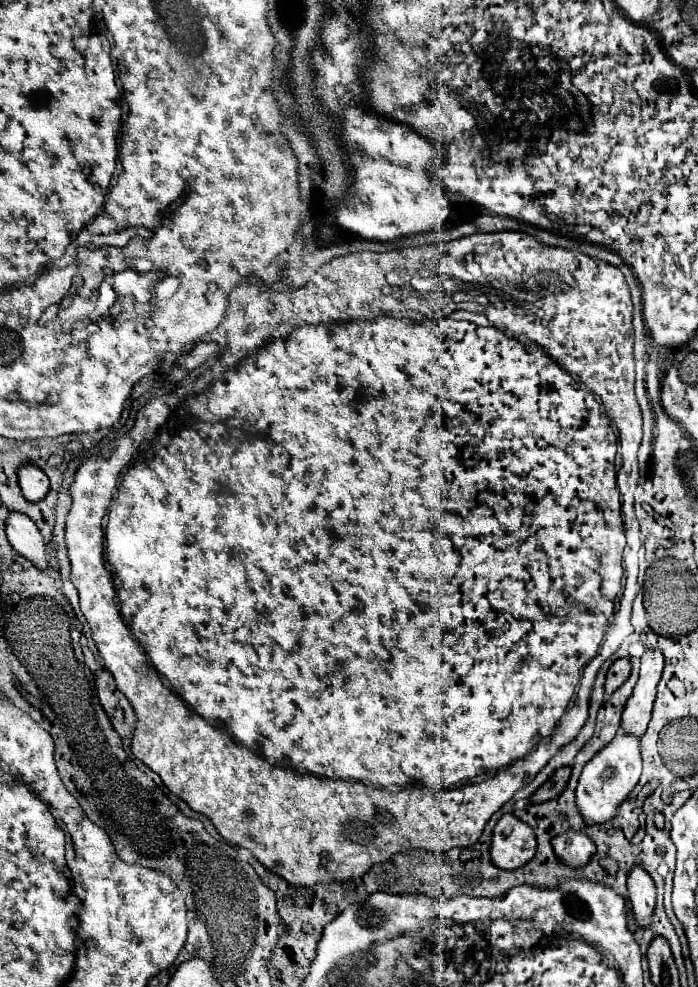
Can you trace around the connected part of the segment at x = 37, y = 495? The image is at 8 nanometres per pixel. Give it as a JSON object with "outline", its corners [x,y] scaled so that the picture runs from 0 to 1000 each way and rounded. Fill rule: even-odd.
{"outline":[[[33,468],[24,476],[24,484],[30,498],[42,509],[56,509],[70,498],[70,484],[59,478],[56,472],[47,472],[47,468]]]}

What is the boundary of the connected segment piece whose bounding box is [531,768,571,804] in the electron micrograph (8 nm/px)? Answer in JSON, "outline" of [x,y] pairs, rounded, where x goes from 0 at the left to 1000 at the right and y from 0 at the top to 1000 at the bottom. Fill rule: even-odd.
{"outline":[[[804,778],[804,780],[798,780],[798,782],[792,784],[792,788],[787,788],[787,792],[781,792],[781,794],[761,806],[761,813],[772,815],[772,813],[784,813],[784,811],[798,809],[798,806],[809,800],[809,796],[812,796],[812,792],[815,792],[815,786],[818,786],[818,778]]]}

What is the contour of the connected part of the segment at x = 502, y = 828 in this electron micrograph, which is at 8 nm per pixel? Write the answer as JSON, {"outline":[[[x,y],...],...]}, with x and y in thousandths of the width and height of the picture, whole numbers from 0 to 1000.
{"outline":[[[732,823],[721,825],[709,837],[703,853],[703,871],[721,881],[738,881],[766,867],[769,849],[755,833],[746,833]]]}

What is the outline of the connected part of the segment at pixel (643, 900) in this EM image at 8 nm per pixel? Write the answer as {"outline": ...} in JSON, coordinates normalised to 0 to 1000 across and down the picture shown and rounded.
{"outline":[[[907,877],[898,892],[901,912],[915,938],[927,938],[938,920],[938,894],[921,877]]]}

